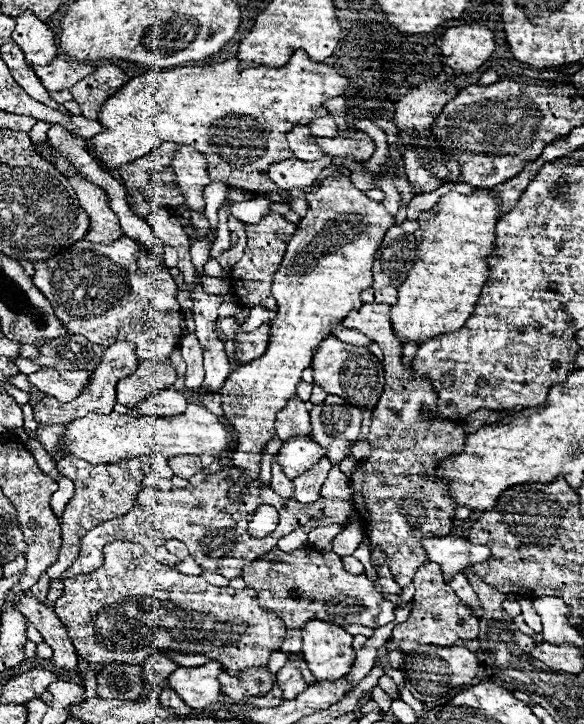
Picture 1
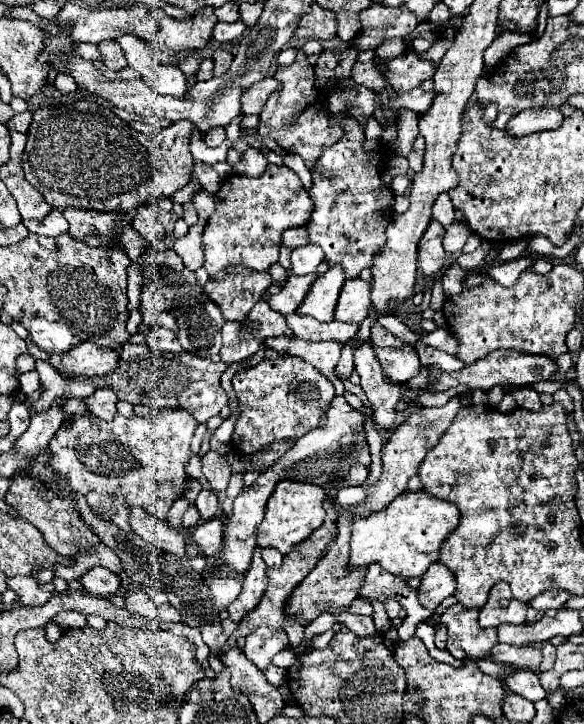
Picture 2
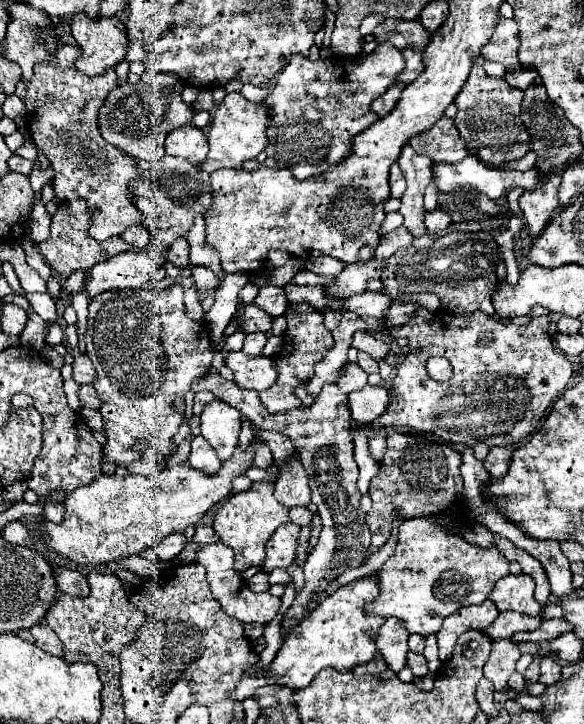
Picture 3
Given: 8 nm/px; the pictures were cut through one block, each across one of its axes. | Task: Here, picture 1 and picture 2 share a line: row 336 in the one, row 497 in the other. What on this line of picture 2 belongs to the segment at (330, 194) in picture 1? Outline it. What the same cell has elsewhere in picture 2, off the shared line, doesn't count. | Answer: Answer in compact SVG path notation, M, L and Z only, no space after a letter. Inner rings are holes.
M280 480L274 488L268 504L266 516L258 528L258 546L260 548L276 548L282 554L288 554L290 548L310 536L324 520L324 500L328 492L316 484L308 482L294 482L294 480Z

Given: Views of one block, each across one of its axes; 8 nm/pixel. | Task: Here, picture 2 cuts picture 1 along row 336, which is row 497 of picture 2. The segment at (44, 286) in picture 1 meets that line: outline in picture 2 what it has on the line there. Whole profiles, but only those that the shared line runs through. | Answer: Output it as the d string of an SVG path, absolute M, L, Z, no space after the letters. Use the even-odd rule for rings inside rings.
M162 408L152 412L150 416L114 416L114 420L110 422L94 420L94 416L76 416L70 428L60 428L50 440L48 446L54 454L50 466L62 472L76 492L86 496L90 508L94 508L98 514L106 516L106 520L118 524L118 528L128 532L128 514L132 506L140 506L152 516L166 520L172 502L182 496L186 482L184 466L190 458L190 440L194 436L194 424L198 426L198 422L194 422L194 416L182 408Z

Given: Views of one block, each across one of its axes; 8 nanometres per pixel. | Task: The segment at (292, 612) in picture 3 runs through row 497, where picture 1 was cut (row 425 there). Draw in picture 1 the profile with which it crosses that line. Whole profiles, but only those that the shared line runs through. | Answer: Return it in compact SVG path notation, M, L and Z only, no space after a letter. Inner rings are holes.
M328 396L322 404L310 410L312 438L328 448L332 464L340 464L350 456L350 448L360 434L362 412L342 398Z

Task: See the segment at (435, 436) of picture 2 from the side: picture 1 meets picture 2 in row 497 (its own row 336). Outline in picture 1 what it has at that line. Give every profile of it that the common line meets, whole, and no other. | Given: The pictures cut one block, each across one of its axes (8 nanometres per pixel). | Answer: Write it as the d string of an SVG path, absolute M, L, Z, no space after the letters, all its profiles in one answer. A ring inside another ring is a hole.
M364 304L362 308L350 312L342 324L346 328L360 330L370 340L378 342L384 350L384 370L386 370L386 386L384 392L374 408L372 424L368 442L372 444L372 454L364 462L358 462L356 472L350 476L352 488L354 488L354 508L362 516L366 524L366 534L370 538L370 544L374 548L382 548L386 554L386 562L392 568L392 576L400 588L406 588L412 582L412 576L416 568L420 568L426 562L426 550L422 548L422 538L434 538L434 536L448 536L454 530L454 510L456 502L448 492L448 482L444 478L436 476L438 462L450 460L452 456L458 456L464 450L466 432L456 426L456 422L446 420L438 416L434 386L422 376L414 378L414 368L402 364L402 342L396 338L392 324L390 324L390 304Z

